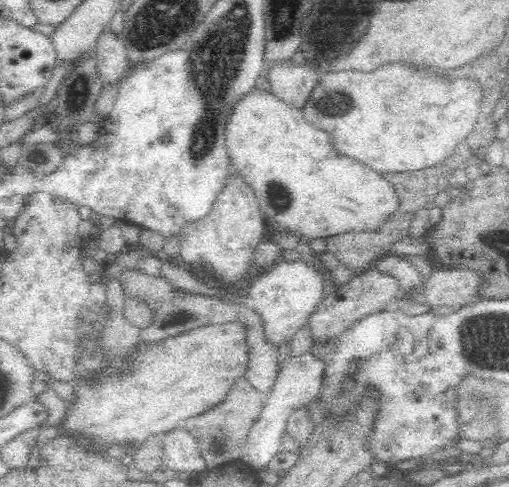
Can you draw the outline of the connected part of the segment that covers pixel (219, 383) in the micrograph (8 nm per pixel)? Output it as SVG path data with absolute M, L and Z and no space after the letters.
M241 321L210 323L153 344L137 345L138 354L133 353L135 362L131 374L120 376L121 372L117 372L100 385L71 380L76 383L79 396L72 401L72 407L68 407L66 416L61 420L61 430L87 438L98 450L103 450L108 443L133 444L136 448L149 434L173 430L181 420L199 416L221 404L227 394L231 394L235 382L246 376L249 366L248 333L249 325Z

